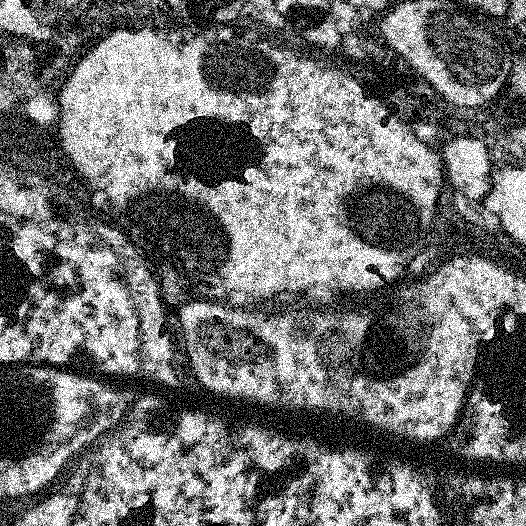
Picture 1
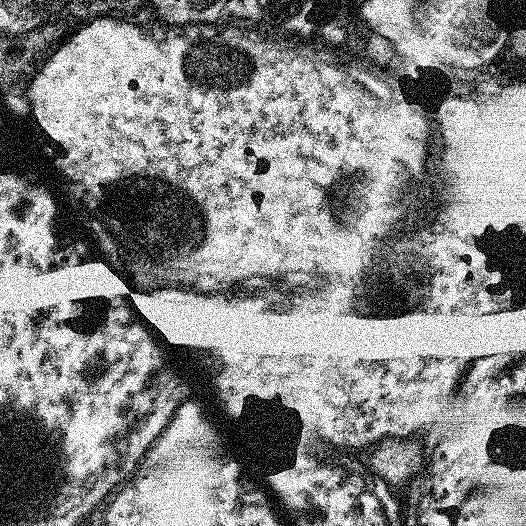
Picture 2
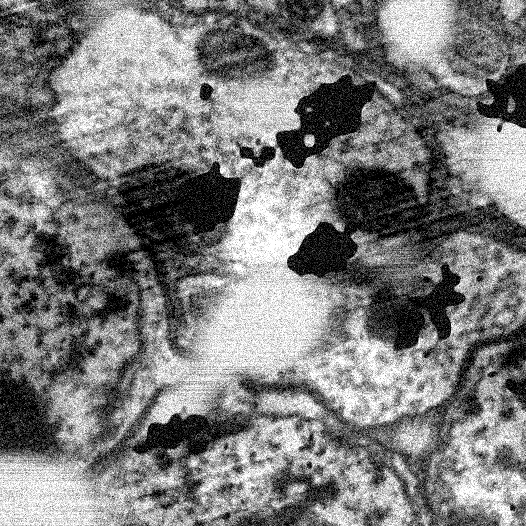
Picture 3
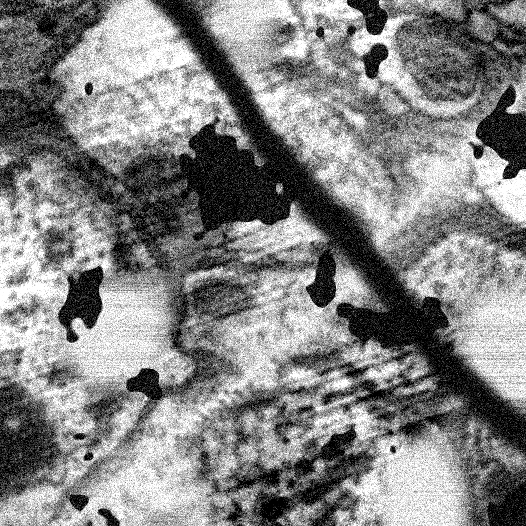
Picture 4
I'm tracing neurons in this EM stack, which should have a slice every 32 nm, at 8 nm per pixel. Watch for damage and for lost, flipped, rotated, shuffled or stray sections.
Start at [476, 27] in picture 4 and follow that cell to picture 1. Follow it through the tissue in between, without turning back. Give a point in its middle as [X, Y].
[520, 11]

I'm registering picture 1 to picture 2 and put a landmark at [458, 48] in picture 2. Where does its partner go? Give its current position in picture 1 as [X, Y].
[463, 85]

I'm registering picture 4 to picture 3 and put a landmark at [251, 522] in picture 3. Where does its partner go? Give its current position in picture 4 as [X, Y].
[274, 502]

